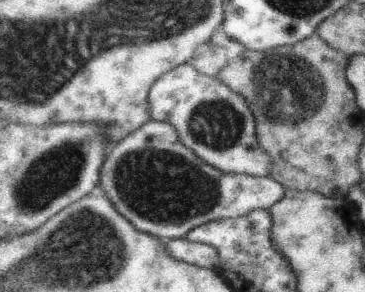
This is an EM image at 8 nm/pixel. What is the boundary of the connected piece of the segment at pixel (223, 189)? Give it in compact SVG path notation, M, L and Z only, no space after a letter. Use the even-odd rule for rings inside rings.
M149 121L116 145L103 164L100 188L137 228L152 232L168 242L170 239L185 237L194 228L214 220L270 209L286 195L287 188L273 176L227 175L207 164L193 149L184 145L178 130L171 124L169 121Z

